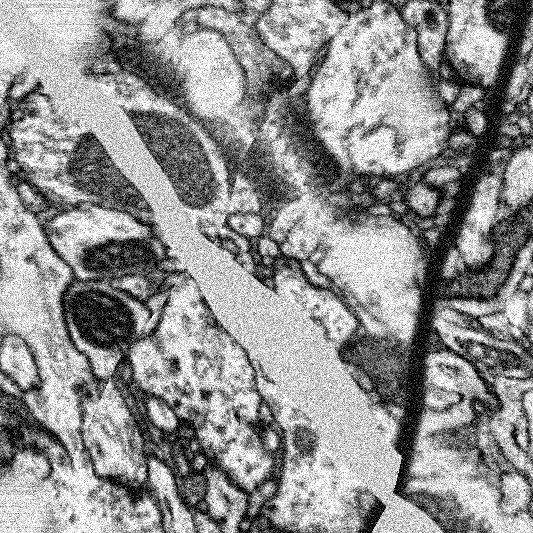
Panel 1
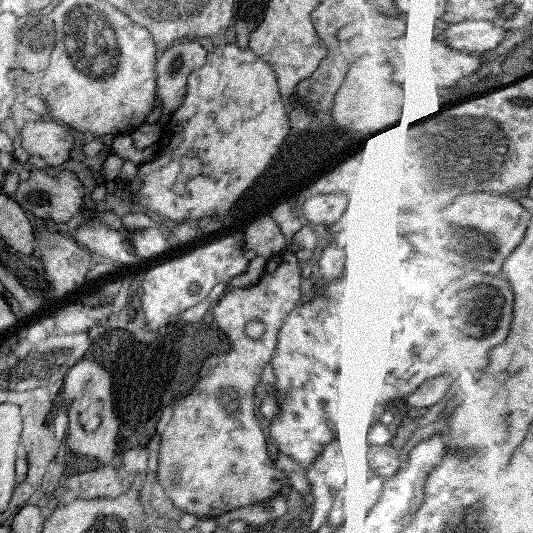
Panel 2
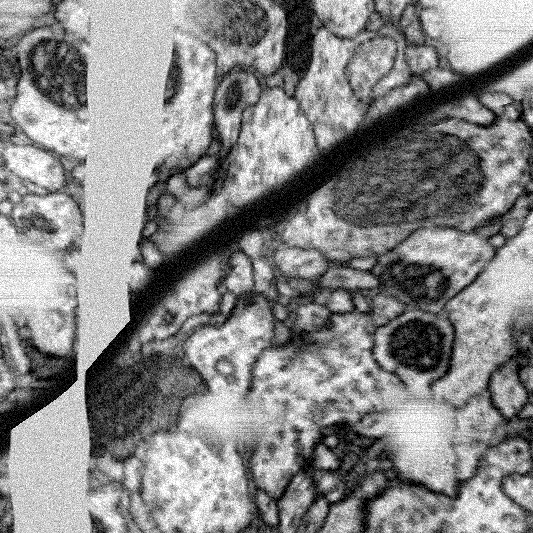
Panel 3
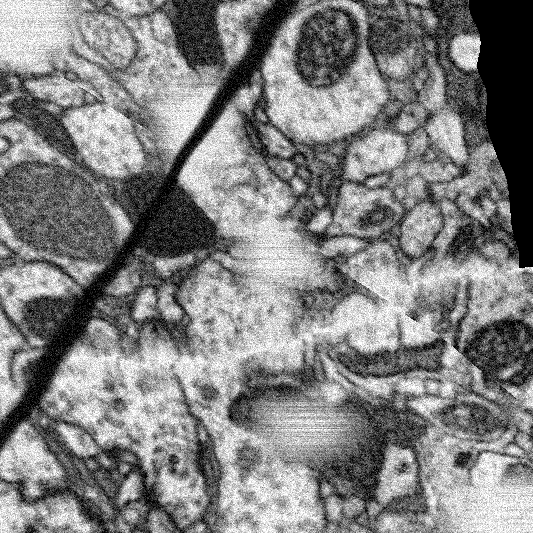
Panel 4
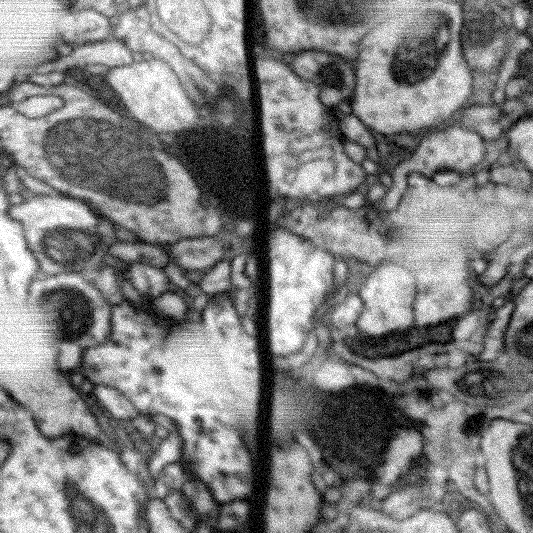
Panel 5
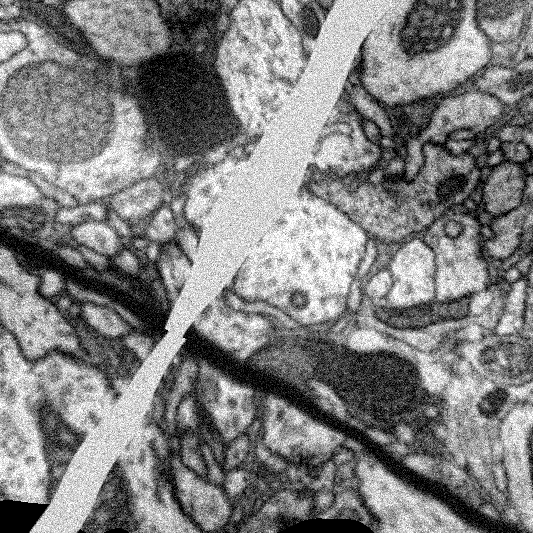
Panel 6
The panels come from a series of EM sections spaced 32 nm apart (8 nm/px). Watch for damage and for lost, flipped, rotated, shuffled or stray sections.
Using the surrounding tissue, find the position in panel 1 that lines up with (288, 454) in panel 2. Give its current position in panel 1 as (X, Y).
(258, 484)

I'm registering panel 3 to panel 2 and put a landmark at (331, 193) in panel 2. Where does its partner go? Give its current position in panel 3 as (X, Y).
(305, 248)

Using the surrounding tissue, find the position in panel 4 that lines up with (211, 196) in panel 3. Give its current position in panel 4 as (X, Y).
(267, 161)

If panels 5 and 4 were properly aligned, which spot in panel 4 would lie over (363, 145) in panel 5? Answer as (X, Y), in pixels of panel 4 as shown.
(286, 161)

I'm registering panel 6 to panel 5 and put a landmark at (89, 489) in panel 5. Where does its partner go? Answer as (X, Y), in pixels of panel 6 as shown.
(70, 418)

